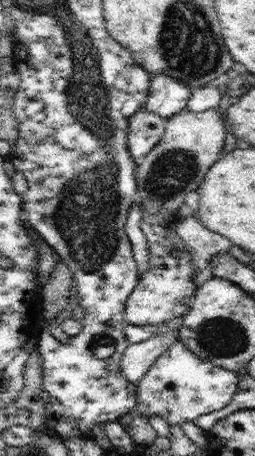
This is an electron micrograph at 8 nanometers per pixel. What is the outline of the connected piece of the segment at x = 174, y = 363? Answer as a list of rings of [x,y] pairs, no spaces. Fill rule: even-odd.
[[[179,339],[174,342],[166,351],[162,352],[156,362],[152,363],[148,372],[136,382],[138,392],[138,406],[134,407],[129,413],[120,415],[117,422],[126,424],[132,420],[132,412],[141,412],[150,421],[154,418],[164,418],[170,426],[180,426],[182,422],[192,422],[199,416],[220,410],[226,407],[232,401],[236,389],[238,389],[239,375],[236,371],[226,370],[215,363],[203,359],[194,354]]]

